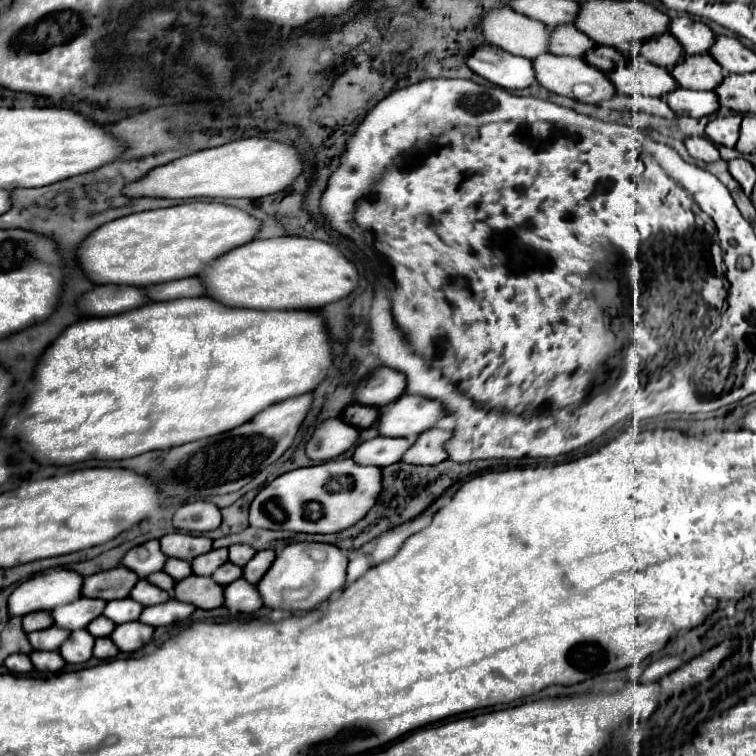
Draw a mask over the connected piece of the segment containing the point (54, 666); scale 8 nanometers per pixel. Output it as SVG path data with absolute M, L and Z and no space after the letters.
M34 650L30 654L32 664L40 672L58 672L64 666L64 658L60 658L58 652L46 652L46 650Z

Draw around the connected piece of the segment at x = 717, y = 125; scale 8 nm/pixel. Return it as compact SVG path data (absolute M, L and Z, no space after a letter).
M716 116L708 122L706 134L714 144L734 148L740 136L740 122L742 122L742 116L724 116L724 118Z

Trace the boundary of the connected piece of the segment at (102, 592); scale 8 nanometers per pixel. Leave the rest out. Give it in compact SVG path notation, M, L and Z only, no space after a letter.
M116 566L112 570L104 570L98 574L92 574L84 580L82 596L86 598L104 598L104 600L116 600L116 598L128 598L130 590L138 582L138 574L128 570L126 566Z

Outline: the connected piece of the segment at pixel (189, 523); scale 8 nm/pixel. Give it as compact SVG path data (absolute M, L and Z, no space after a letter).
M206 500L184 504L174 512L174 526L186 532L210 532L206 528L216 530L220 522L222 522L220 508Z

